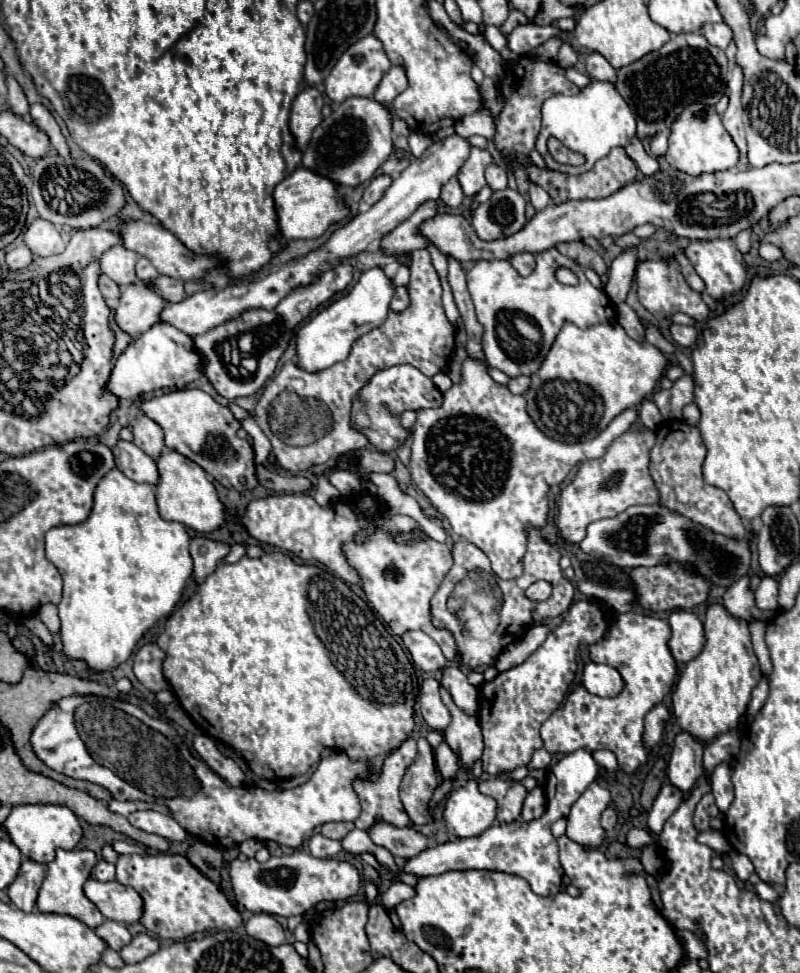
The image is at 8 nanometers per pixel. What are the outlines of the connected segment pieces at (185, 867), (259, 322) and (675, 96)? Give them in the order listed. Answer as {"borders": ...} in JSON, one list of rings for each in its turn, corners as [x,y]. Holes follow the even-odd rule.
{"borders":[[[[154,853],[148,857],[120,855],[116,861],[116,881],[138,891],[148,907],[148,931],[160,939],[182,941],[204,931],[232,931],[242,925],[242,915],[230,905],[216,883],[206,879],[186,857]]],[[[338,263],[332,271],[324,273],[322,279],[308,287],[294,289],[286,299],[278,303],[274,311],[246,311],[238,319],[226,321],[214,329],[210,329],[204,335],[194,337],[196,349],[204,357],[204,375],[210,379],[214,389],[226,397],[228,401],[236,397],[254,395],[264,381],[274,373],[276,363],[280,355],[286,351],[294,327],[304,321],[318,305],[326,303],[332,295],[344,291],[352,281],[352,267],[348,263]],[[254,359],[258,361],[258,367],[254,371]]],[[[680,33],[658,51],[644,55],[640,61],[618,69],[618,93],[626,99],[634,119],[636,137],[650,139],[656,133],[670,133],[670,123],[678,119],[682,107],[690,103],[716,105],[726,93],[728,59],[726,53],[706,41],[700,33]]]]}

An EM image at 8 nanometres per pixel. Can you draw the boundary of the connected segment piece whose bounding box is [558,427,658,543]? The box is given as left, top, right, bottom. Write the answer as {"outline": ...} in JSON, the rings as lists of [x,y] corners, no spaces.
{"outline":[[[634,427],[614,439],[606,455],[592,461],[582,461],[574,479],[560,493],[558,529],[566,543],[580,543],[586,537],[586,527],[598,519],[614,517],[630,505],[654,505],[658,503],[658,489],[650,475],[650,449],[656,437],[646,427]]]}

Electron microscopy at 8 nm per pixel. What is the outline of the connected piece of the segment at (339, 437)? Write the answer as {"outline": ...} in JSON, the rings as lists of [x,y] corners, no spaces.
{"outline":[[[426,249],[412,253],[410,283],[406,289],[410,305],[402,313],[388,313],[388,319],[380,327],[362,335],[344,361],[334,363],[320,373],[306,373],[294,363],[286,363],[264,387],[254,417],[270,439],[272,455],[282,469],[290,473],[306,471],[314,465],[326,463],[328,459],[368,445],[366,437],[350,427],[350,403],[378,369],[408,363],[428,377],[446,371],[454,351],[456,331],[444,313],[440,279]]]}

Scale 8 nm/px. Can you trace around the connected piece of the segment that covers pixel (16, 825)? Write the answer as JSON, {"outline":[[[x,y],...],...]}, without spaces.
{"outline":[[[16,805],[2,823],[8,831],[12,843],[36,863],[50,863],[54,859],[54,849],[62,847],[66,851],[74,849],[82,837],[82,827],[76,815],[64,805]]]}

